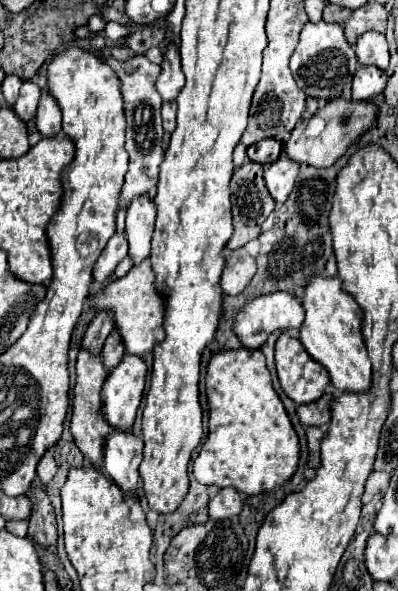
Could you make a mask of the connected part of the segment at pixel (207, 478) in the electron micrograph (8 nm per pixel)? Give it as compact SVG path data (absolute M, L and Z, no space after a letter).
M236 348L236 350L216 352L206 366L206 394L208 394L208 408L210 408L208 438L198 452L198 458L194 460L194 476L198 482L206 486L214 484L218 488L224 488L208 502L208 512L212 520L226 520L240 514L242 510L240 492L248 496L260 494L264 492L264 488L272 490L274 486L292 478L300 458L300 444L292 428L292 422L288 422L284 404L280 402L278 394L272 388L272 376L266 368L264 354L260 350Z

